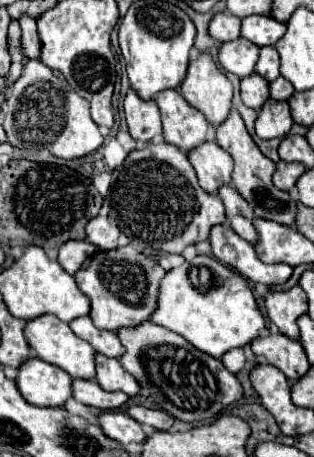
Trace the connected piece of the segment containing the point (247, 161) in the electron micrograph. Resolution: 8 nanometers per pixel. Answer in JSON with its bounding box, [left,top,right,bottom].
[215,107,297,225]

